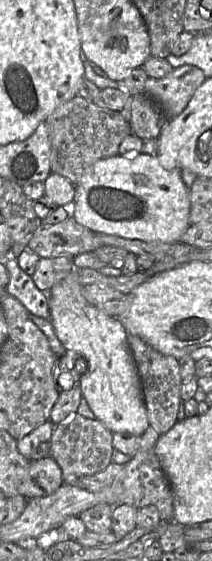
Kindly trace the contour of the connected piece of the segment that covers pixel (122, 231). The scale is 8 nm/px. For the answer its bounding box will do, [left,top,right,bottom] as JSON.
[71,153,190,243]

